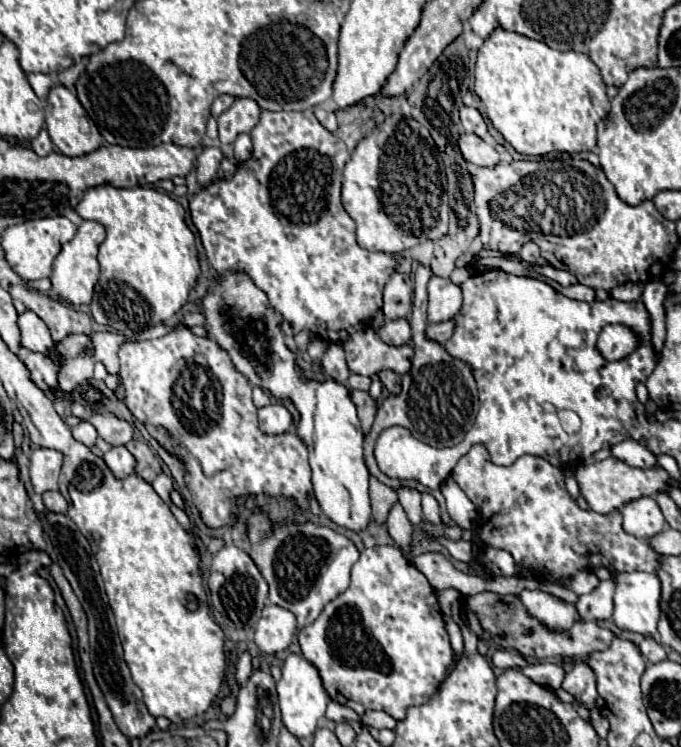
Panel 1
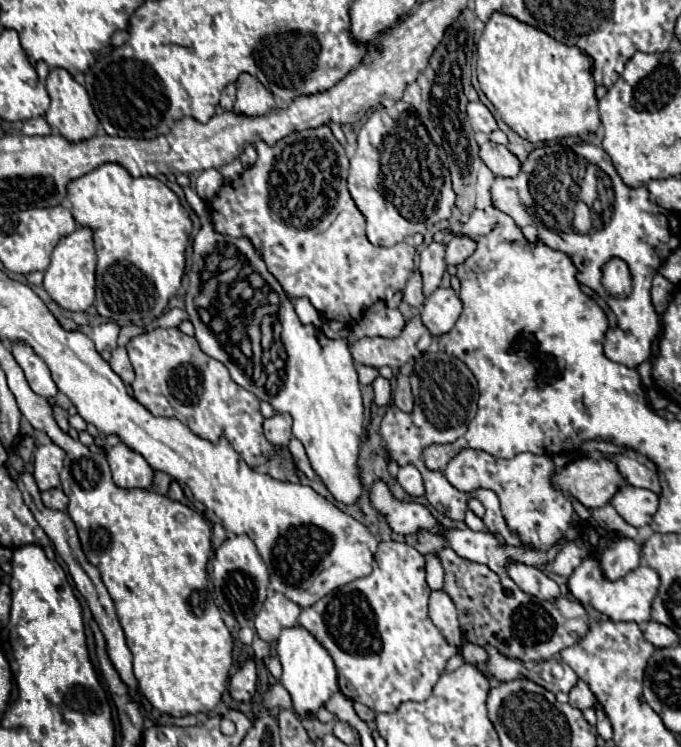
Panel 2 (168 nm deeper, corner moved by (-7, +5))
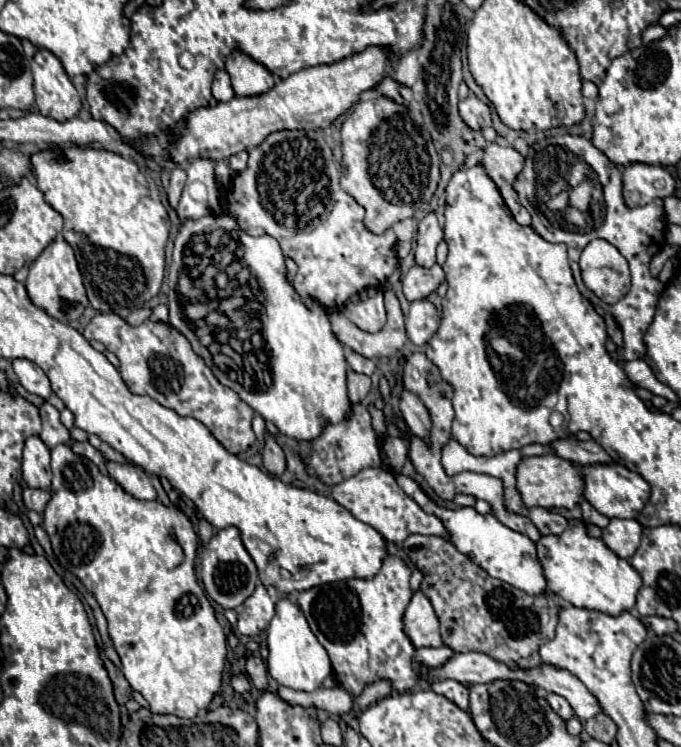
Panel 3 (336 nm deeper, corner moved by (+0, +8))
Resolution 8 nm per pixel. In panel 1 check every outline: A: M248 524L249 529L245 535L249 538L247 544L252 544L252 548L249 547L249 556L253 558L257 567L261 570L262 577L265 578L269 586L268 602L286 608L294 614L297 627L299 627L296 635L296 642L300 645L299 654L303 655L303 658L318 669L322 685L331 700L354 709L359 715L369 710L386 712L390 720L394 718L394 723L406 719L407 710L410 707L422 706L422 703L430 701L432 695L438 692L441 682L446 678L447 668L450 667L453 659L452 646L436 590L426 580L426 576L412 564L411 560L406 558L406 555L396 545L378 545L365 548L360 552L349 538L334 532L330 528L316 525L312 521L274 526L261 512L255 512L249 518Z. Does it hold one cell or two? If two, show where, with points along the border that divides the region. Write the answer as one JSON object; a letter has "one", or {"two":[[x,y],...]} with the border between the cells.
{"A":{"two":[[360,552],[351,566],[347,588],[334,597],[316,619],[299,629]]}}

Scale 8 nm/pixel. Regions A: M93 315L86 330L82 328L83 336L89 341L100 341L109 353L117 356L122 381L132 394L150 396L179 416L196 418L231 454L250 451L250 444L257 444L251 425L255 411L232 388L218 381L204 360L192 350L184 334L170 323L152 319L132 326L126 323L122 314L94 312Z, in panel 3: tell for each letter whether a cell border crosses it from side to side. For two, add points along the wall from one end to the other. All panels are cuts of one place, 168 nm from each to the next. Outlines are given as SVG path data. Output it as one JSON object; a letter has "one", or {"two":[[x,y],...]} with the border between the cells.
{"A":"one"}

